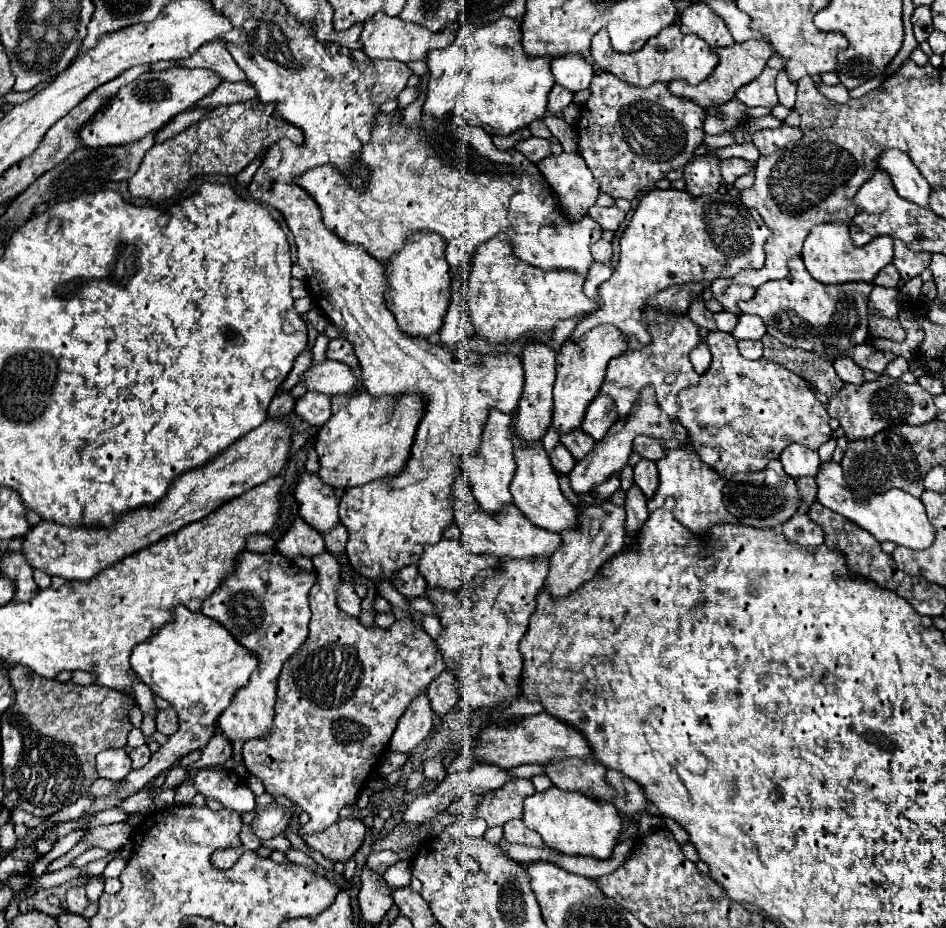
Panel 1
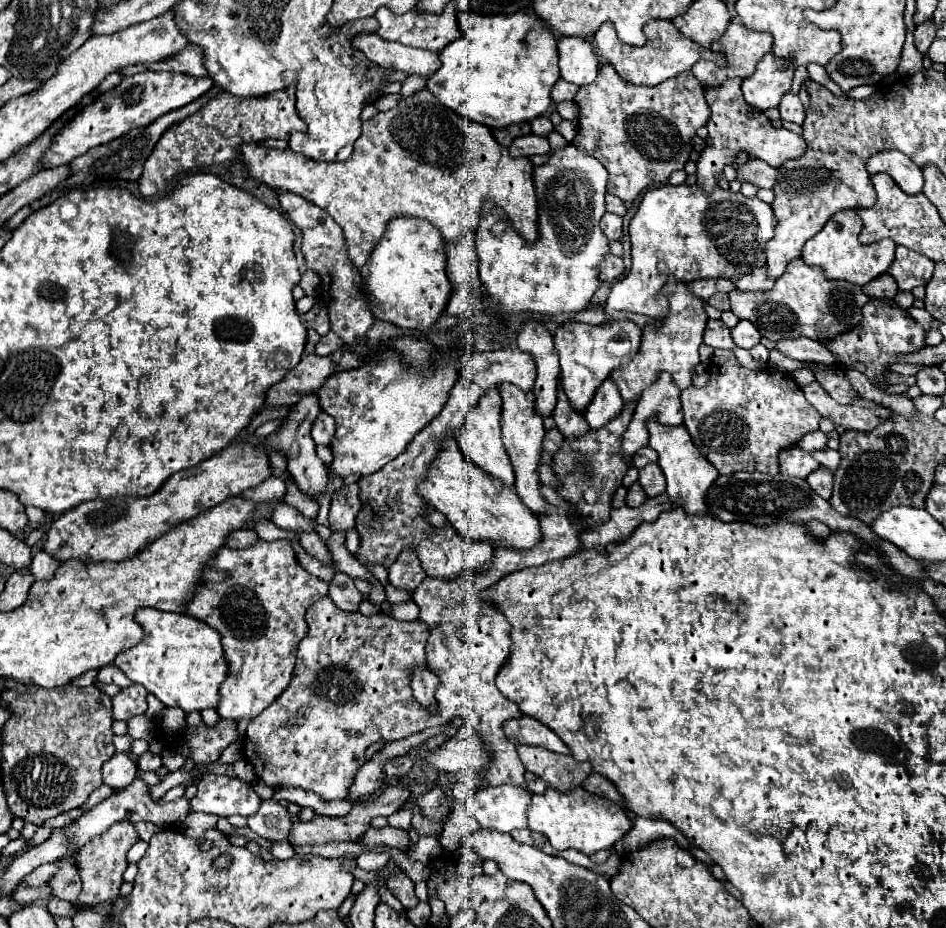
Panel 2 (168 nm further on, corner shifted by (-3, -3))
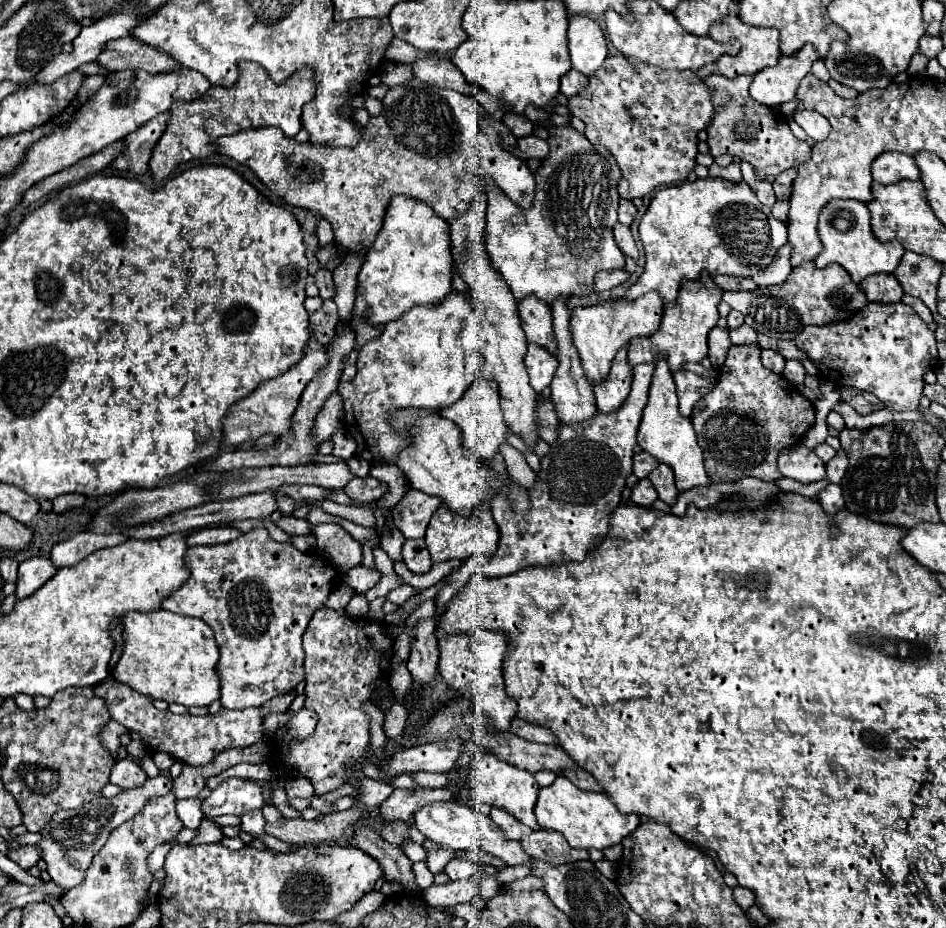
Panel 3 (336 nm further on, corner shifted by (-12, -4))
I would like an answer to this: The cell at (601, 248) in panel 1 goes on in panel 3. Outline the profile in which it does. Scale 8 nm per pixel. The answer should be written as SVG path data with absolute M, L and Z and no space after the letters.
M612 270L612 272L598 272L598 276L594 276L594 286L592 292L606 292L612 290L620 284L624 284L628 280L628 274L624 270Z

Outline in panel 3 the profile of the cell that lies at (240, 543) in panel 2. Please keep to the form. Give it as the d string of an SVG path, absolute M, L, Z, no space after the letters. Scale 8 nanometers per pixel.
M214 526L214 528L202 528L196 532L190 532L186 536L186 546L196 546L196 544L218 544L218 542L230 542L236 540L242 532L230 526Z

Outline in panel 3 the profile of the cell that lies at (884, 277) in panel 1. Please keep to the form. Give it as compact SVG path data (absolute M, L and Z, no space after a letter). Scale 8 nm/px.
M874 274L862 280L862 284L858 286L862 286L868 302L894 304L900 302L900 298L904 296L902 286L898 284L898 280L894 280L894 274Z

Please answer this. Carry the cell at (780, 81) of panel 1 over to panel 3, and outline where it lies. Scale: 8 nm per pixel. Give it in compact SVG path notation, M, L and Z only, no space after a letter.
M812 110L796 112L794 120L796 120L798 126L802 126L802 130L804 130L814 142L826 140L828 134L830 134L830 122L828 122L824 116L812 112Z

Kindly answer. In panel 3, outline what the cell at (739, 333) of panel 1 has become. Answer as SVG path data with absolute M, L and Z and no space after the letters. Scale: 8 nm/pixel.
M746 324L740 328L730 328L730 342L734 346L742 346L742 344L754 344L756 342L756 332L750 330Z

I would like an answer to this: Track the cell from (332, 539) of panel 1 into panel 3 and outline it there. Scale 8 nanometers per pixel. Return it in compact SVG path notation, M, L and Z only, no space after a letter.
M354 478L344 492L356 500L356 502L372 502L378 500L380 496L384 496L388 490L388 486L376 478Z

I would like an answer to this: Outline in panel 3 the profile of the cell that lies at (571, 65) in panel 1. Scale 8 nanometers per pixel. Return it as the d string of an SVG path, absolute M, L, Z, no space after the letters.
M570 16L568 40L572 68L592 76L608 56L608 42L600 24L590 16Z

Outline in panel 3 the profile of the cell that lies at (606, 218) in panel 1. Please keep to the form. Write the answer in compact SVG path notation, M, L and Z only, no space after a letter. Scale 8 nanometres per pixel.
M618 222L614 226L614 238L616 238L616 244L618 244L618 248L622 250L624 256L630 256L632 260L638 260L638 248L636 248L636 242L634 242L628 226Z

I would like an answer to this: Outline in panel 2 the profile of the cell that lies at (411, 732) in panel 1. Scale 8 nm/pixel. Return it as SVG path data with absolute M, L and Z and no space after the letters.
M417 669L413 679L411 679L411 689L413 689L413 695L415 699L419 701L419 705L423 709L429 709L431 705L435 705L435 691L437 691L437 685L439 685L439 677L431 671L423 671L423 669Z

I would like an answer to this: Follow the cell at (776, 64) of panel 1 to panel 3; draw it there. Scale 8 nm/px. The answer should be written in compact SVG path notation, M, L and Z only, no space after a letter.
M804 44L800 52L782 56L776 66L760 70L750 86L750 96L766 106L790 102L796 96L800 80L810 72L816 60L820 60L818 50L812 44Z

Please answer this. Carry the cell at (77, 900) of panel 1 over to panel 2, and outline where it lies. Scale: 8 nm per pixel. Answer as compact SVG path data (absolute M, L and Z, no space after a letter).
M63 863L61 869L51 877L51 887L53 887L55 897L65 899L75 905L81 893L81 879L79 879L77 867L71 863Z

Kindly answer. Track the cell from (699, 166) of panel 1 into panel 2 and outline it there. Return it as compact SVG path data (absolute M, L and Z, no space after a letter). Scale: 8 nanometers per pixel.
M727 79L721 87L705 91L707 105L711 109L711 119L707 123L707 147L696 162L697 185L709 195L717 187L717 175L723 173L725 165L733 165L735 155L739 151L753 153L753 157L769 163L771 167L779 167L785 159L795 159L807 151L807 143L803 137L795 135L789 129L775 129L763 111L749 107L741 95L741 79Z

